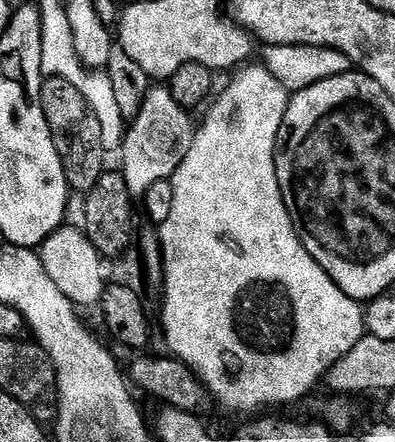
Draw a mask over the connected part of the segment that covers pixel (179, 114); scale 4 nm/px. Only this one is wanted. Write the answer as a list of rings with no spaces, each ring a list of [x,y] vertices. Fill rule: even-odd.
[[[164,84],[153,85],[149,90],[136,119],[127,127],[122,139],[124,167],[122,173],[134,196],[147,195],[149,188],[159,182],[167,182],[186,160],[190,144],[196,139],[193,115],[174,100],[171,89]]]

